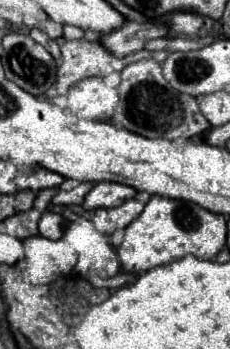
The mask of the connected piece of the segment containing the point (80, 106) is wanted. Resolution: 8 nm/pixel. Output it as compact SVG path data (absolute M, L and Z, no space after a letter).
M82 79L68 91L68 109L78 119L108 121L118 103L118 91L102 79Z

